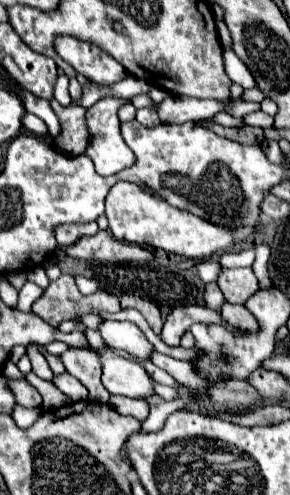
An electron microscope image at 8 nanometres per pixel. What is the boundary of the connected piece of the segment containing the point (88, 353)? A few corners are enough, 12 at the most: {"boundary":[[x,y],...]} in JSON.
{"boundary":[[93,348],[68,349],[65,369],[88,390],[88,400],[106,404],[101,358]]}

